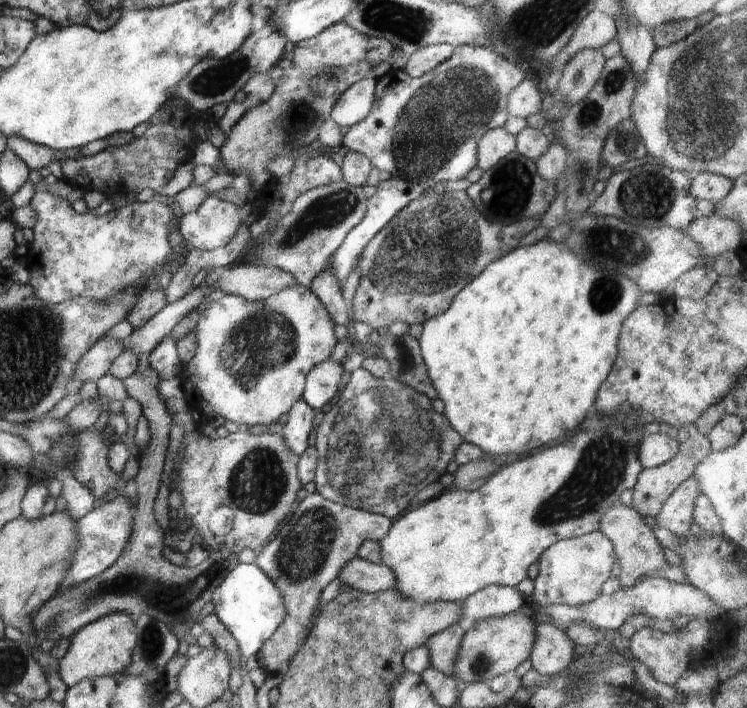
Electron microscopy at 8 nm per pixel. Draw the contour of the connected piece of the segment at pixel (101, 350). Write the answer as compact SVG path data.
M102 337L79 360L75 370L75 382L97 382L109 372L112 363L126 349L125 341L112 337Z

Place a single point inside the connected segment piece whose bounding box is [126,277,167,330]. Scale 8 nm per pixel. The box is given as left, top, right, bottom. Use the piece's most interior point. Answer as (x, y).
(152, 300)

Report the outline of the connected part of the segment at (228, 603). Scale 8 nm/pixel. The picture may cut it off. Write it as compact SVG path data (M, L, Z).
M238 563L213 592L214 614L236 639L245 663L265 645L287 615L282 591L255 563Z

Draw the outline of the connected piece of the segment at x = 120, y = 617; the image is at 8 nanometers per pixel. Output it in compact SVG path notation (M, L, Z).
M110 613L87 624L72 636L66 654L59 660L60 678L67 687L71 687L77 682L94 677L125 672L137 645L137 638L136 623L133 617L126 613Z

